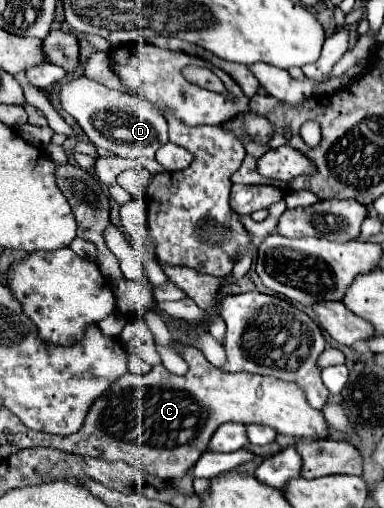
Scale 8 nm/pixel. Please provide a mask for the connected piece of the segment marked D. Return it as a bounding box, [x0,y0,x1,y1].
[60,76,168,158]

